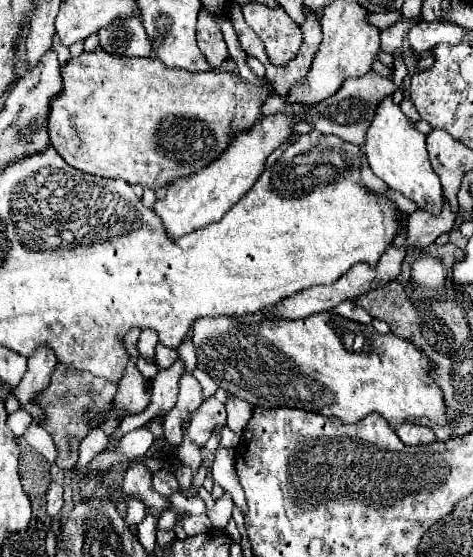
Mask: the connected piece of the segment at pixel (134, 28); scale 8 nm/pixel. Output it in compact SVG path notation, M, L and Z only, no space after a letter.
M121 19L121 23L111 23L109 27L103 27L99 31L99 45L107 53L121 55L121 57L149 57L151 55L151 43L139 19Z

